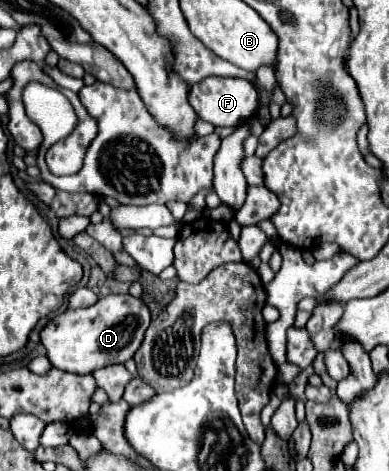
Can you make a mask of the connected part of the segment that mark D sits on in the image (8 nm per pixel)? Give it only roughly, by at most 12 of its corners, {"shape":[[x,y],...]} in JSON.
{"shape":[[129,293],[67,309],[41,331],[55,369],[129,361],[149,307]]}

